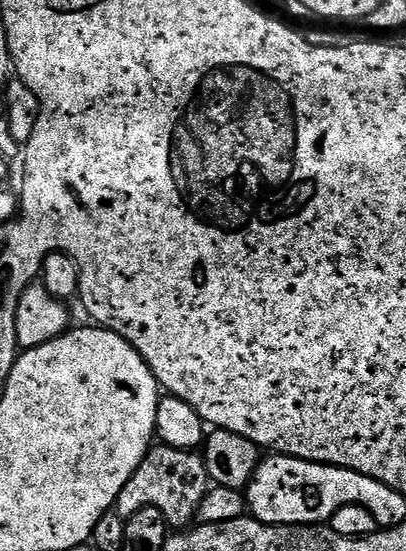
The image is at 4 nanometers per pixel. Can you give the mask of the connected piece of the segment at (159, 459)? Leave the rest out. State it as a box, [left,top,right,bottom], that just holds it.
[116,445,211,529]

